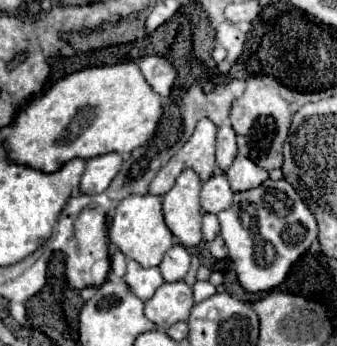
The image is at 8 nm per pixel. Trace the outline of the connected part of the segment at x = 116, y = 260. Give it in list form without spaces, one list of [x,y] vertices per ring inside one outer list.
[[[114,251],[110,257],[110,263],[112,263],[112,275],[122,279],[126,273],[126,257],[120,251]]]

